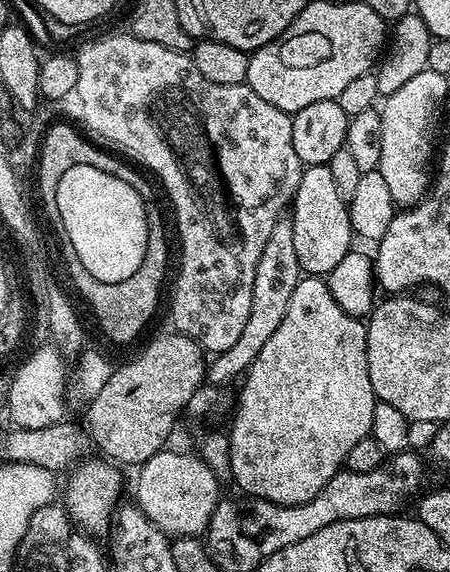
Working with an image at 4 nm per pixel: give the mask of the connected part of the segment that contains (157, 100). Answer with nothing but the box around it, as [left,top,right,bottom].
[74,31,304,355]

